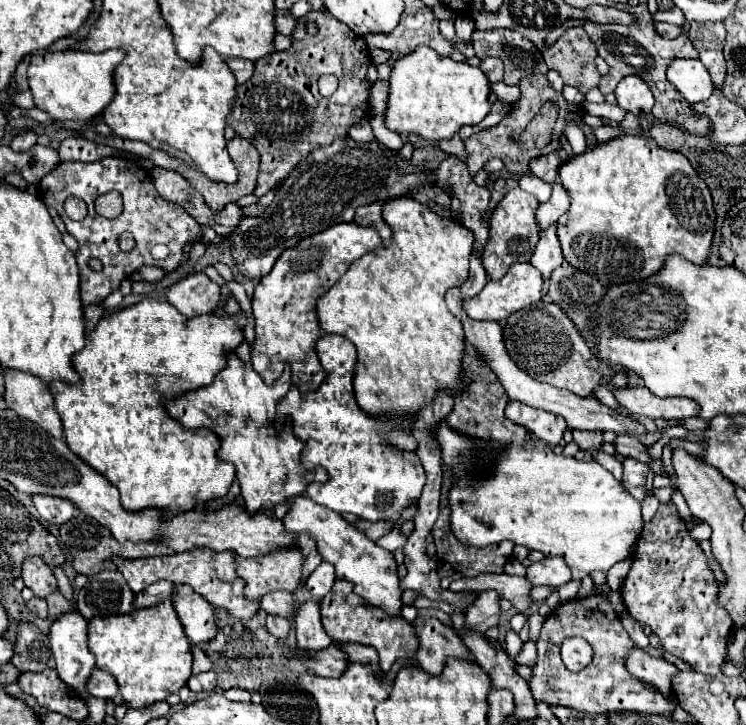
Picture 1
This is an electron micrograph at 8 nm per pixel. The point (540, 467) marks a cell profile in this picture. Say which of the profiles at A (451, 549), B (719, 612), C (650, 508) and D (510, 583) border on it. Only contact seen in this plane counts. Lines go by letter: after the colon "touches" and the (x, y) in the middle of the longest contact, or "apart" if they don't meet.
A: touches (464, 544)
B: touches (641, 532)
C: touches (641, 513)
D: apart

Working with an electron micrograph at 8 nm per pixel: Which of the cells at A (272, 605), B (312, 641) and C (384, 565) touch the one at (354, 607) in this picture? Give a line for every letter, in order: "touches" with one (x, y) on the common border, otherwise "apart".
A: apart
B: touches (322, 624)
C: touches (365, 599)

